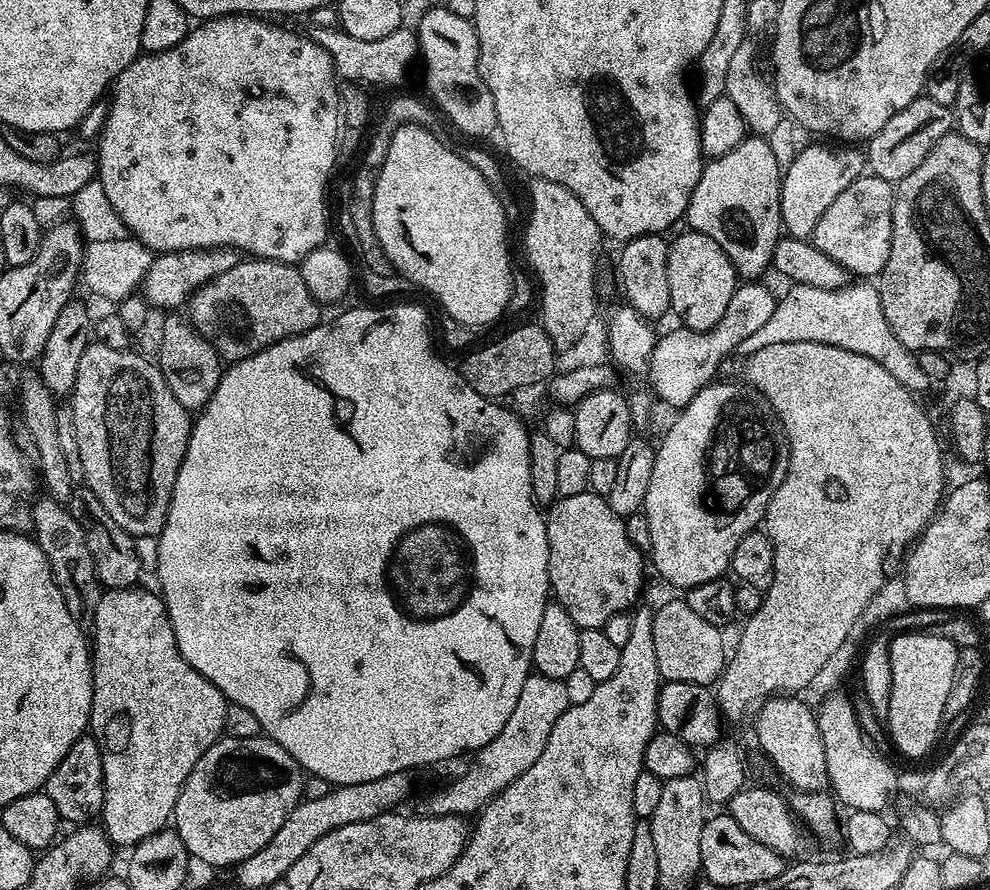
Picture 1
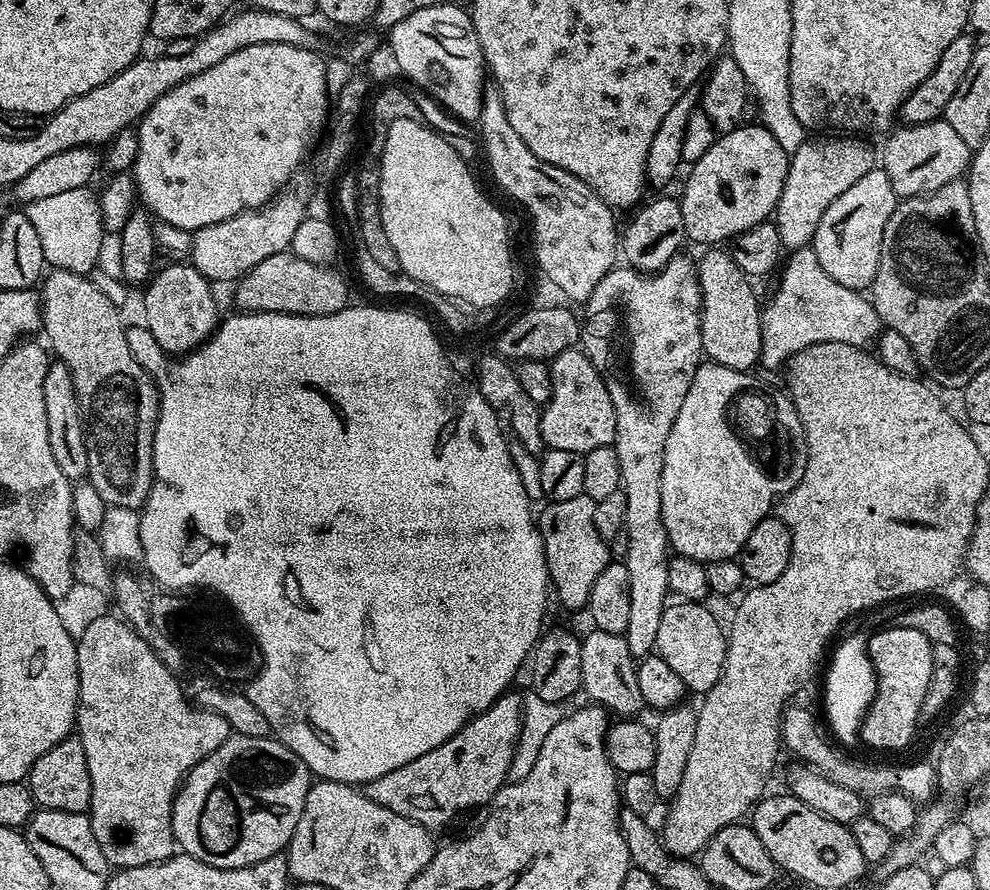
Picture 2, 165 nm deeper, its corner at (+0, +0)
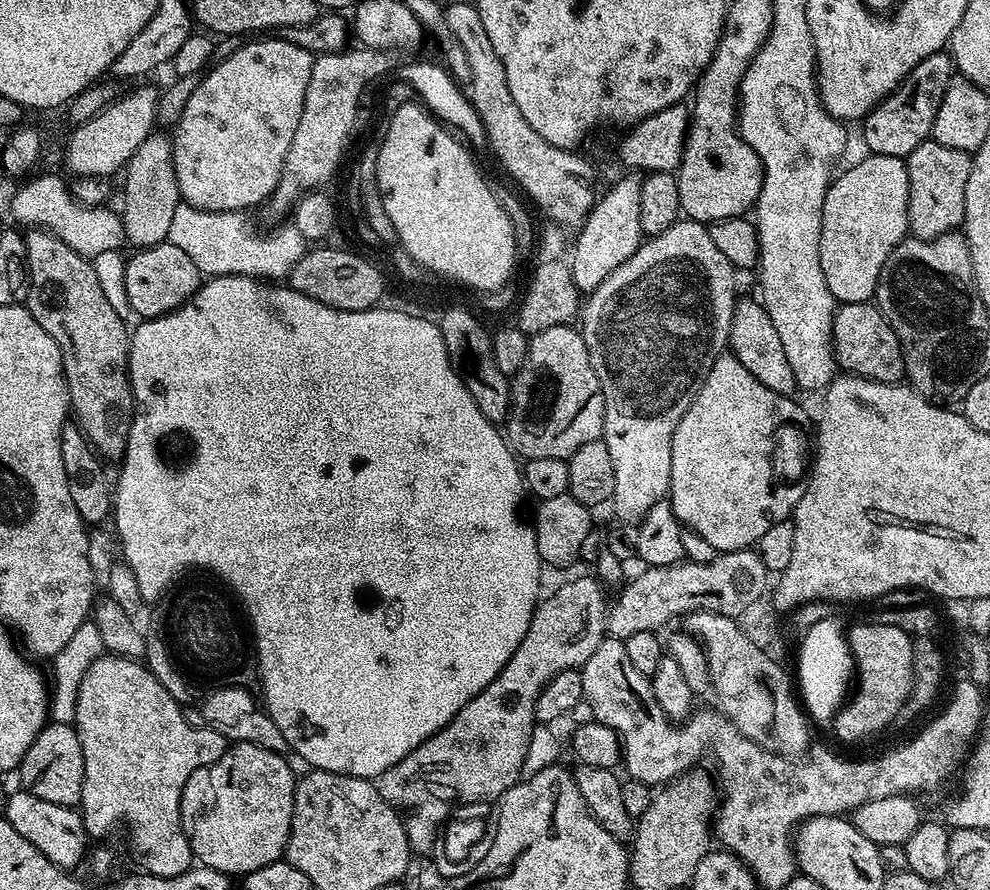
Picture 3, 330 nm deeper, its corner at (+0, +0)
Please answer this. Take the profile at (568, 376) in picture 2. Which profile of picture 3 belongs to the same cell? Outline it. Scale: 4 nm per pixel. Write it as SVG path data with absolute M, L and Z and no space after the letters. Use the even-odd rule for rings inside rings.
M563 324L535 333L528 342L526 362L522 362L510 383L512 405L506 421L506 439L521 457L567 460L578 446L603 437L602 386L594 366L590 366L583 335L575 327Z

